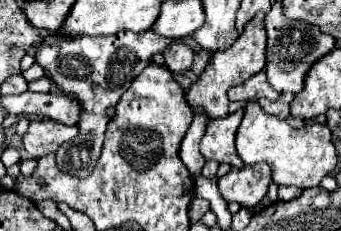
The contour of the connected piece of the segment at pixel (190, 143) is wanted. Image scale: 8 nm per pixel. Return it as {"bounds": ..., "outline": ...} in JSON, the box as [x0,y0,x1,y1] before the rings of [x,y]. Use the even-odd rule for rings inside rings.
{"bounds":[179,113,207,179],"outline":[[[197,113],[193,117],[193,123],[191,123],[189,131],[185,133],[185,137],[181,141],[179,155],[181,155],[181,161],[185,163],[185,167],[189,169],[189,173],[191,173],[193,179],[197,179],[201,175],[201,169],[205,165],[205,159],[199,153],[199,141],[201,141],[201,137],[205,133],[205,125],[207,125],[205,115],[203,113]]]}

